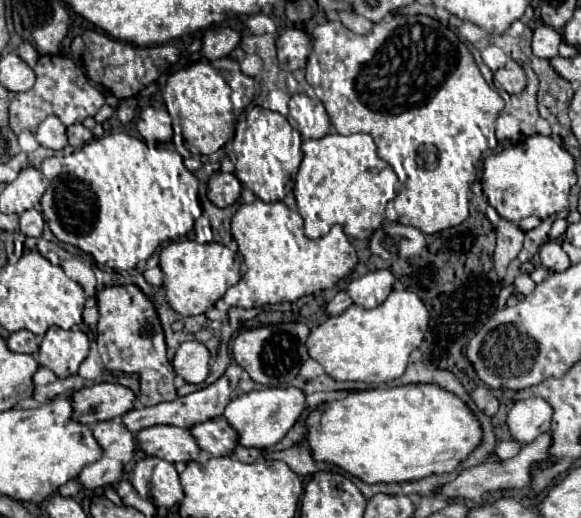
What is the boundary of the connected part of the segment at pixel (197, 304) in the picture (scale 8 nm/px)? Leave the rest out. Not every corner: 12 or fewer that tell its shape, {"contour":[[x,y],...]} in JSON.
{"contour":[[218,242],[160,252],[168,304],[184,316],[238,284],[242,258]]}

